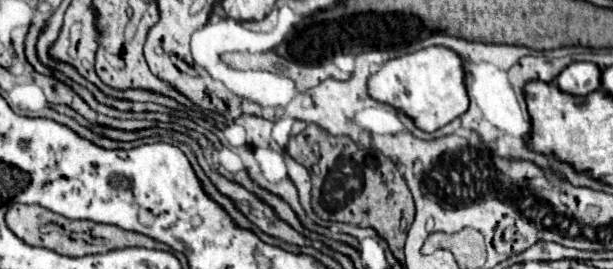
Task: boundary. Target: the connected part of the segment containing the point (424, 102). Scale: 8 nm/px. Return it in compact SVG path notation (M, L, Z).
M426 47L414 53L386 61L370 79L368 95L376 101L392 105L422 131L436 131L460 117L468 109L468 95L464 87L464 59L446 47Z

